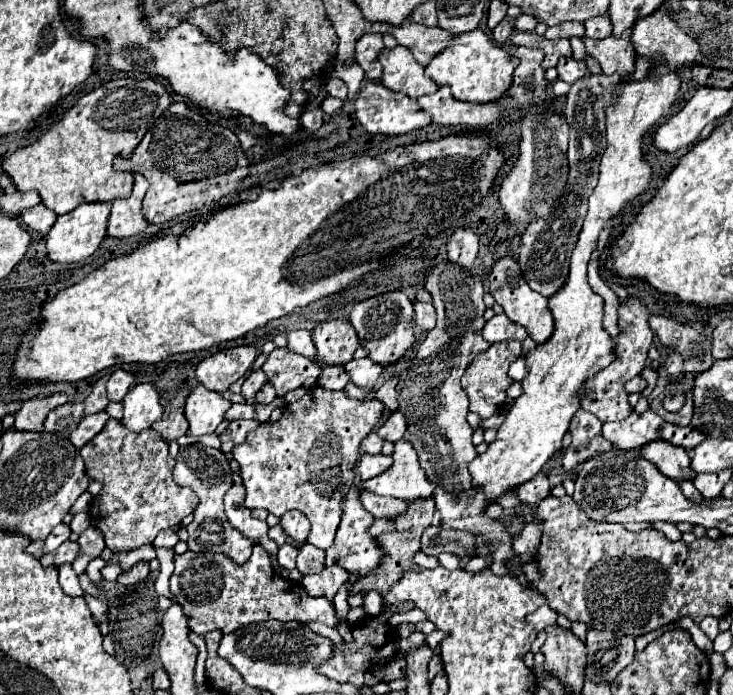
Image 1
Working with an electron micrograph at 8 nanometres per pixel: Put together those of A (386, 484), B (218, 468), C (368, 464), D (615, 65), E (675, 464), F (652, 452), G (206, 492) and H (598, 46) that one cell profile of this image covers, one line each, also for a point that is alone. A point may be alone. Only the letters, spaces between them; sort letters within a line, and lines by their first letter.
A
B G
C
D H
E F

